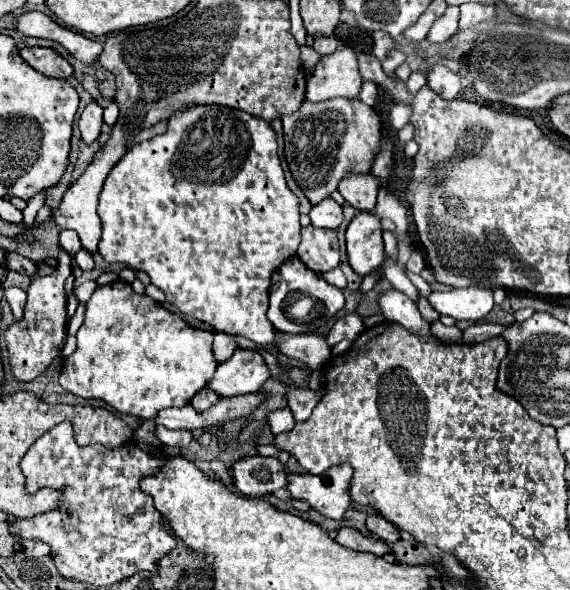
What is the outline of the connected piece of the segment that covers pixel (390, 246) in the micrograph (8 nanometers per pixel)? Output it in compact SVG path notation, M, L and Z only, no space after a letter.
M383 232L383 238L385 238L385 252L387 252L387 256L393 262L397 262L399 252L397 252L397 240L395 240L395 236L391 232Z

